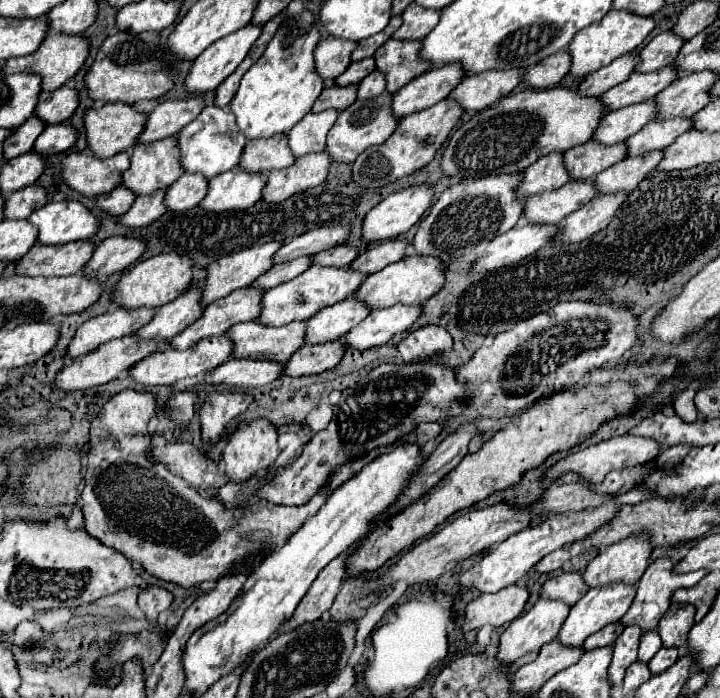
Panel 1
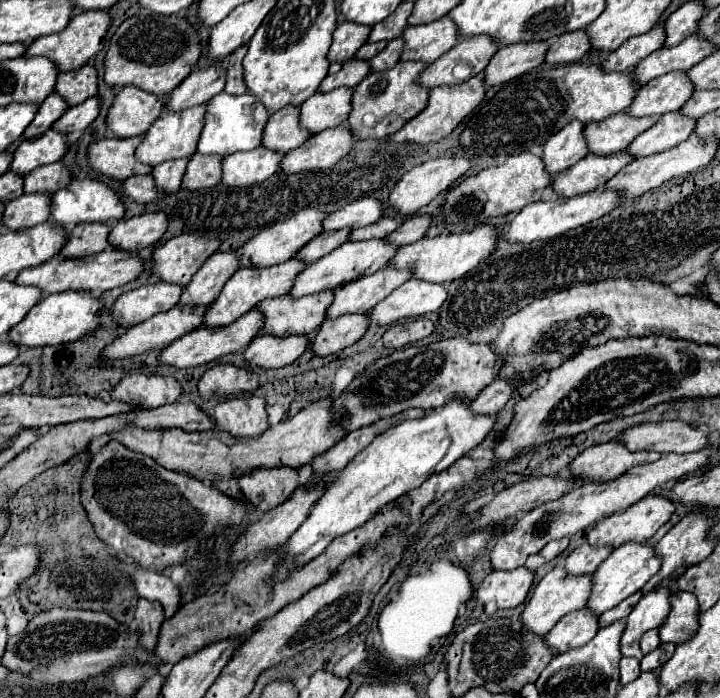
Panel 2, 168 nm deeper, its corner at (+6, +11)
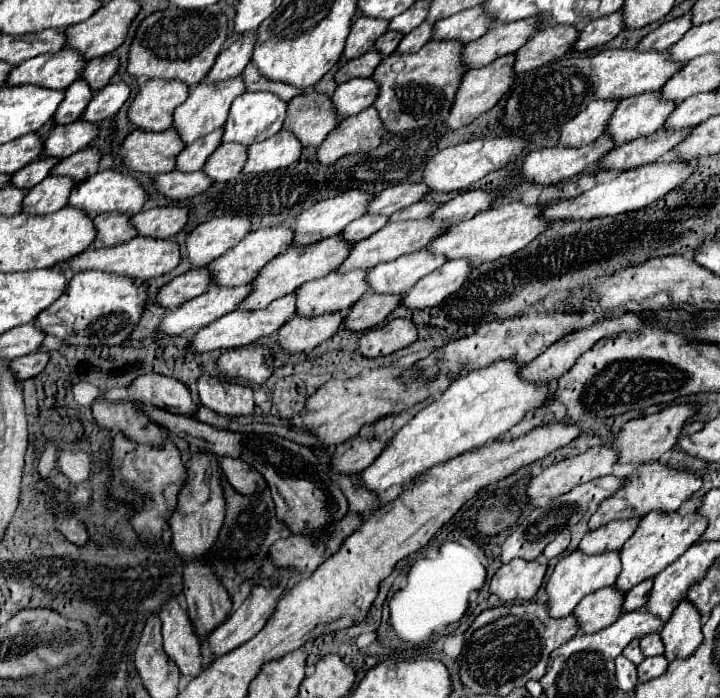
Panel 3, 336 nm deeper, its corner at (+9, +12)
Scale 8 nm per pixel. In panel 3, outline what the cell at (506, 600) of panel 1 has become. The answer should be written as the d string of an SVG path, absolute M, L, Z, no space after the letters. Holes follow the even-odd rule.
M515 558L495 572L495 576L489 582L489 590L501 602L531 600L543 584L545 570L547 564L541 564L537 560L525 562L521 558Z

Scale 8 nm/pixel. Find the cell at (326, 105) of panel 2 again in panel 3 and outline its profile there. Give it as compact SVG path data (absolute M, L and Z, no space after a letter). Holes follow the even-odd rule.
M351 78L345 84L339 84L331 96L333 110L337 116L353 116L373 104L377 96L377 84L371 78Z

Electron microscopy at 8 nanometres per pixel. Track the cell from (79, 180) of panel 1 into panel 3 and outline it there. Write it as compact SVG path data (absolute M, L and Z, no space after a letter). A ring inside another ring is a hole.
M169 128L163 132L143 132L133 130L121 142L121 162L141 174L161 174L173 170L175 156L183 148L177 134ZM169 168L169 170L165 170Z

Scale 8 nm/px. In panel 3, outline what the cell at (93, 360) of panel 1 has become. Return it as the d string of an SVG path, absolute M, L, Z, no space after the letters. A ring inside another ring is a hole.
M211 286L201 296L181 304L177 310L167 312L157 326L157 334L161 336L191 334L211 324L213 320L225 316L225 312L233 312L247 294L249 294L249 286L241 286L241 288Z

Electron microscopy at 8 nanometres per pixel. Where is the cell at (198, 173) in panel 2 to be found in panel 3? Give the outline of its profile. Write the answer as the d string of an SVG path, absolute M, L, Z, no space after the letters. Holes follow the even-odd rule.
M221 144L205 162L203 172L213 180L213 182L227 182L235 178L241 172L241 164L245 164L245 148L241 144Z

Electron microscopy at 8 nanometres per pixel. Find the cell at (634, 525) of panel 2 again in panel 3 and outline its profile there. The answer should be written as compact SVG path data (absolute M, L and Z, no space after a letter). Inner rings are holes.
M659 462L637 466L629 474L629 484L611 500L603 500L597 512L589 520L589 530L597 530L613 520L629 520L629 518L643 518L649 512L675 512L683 500L687 500L693 492L701 488L701 478L695 478L687 470L673 470L671 466L661 466Z

